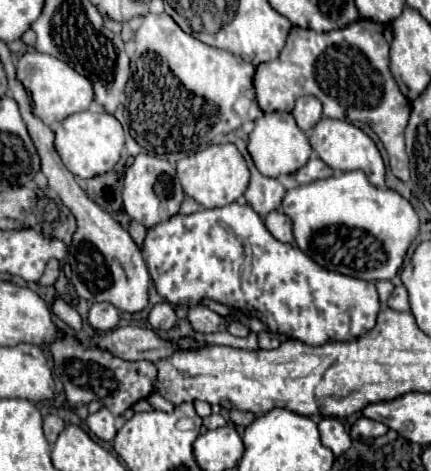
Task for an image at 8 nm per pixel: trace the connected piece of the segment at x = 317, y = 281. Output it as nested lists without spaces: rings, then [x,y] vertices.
[[[232,202],[222,208],[204,208],[186,216],[176,214],[172,220],[156,224],[156,228],[148,228],[142,254],[158,294],[170,304],[186,304],[188,308],[194,308],[208,298],[236,310],[248,310],[270,330],[282,332],[312,346],[328,344],[332,340],[356,340],[374,328],[380,312],[380,300],[374,282],[328,272],[310,256],[300,252],[300,248],[278,242],[266,230],[250,204]]]

